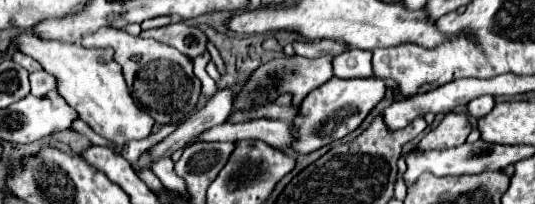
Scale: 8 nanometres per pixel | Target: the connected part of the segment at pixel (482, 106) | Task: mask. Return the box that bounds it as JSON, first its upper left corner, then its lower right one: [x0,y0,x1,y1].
[466,95,494,117]

